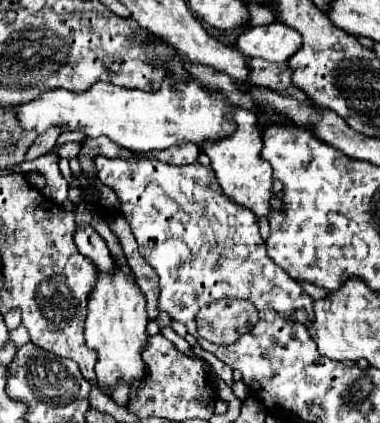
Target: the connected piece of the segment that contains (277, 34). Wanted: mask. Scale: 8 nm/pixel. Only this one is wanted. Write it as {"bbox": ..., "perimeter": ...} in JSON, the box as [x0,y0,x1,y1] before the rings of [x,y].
{"bbox":[237,22,301,62],"perimeter":[[[283,22],[269,26],[251,26],[237,38],[237,50],[249,58],[263,58],[267,62],[287,62],[299,48],[301,36]]]}

